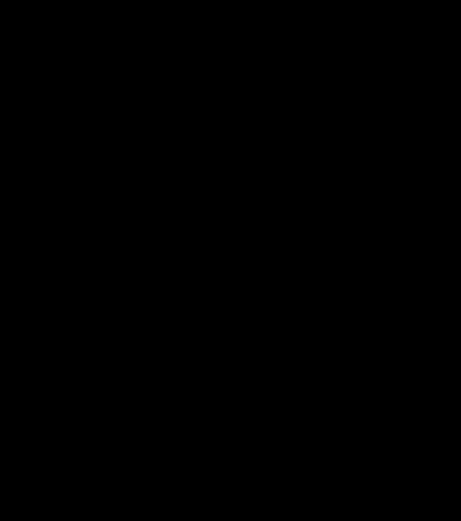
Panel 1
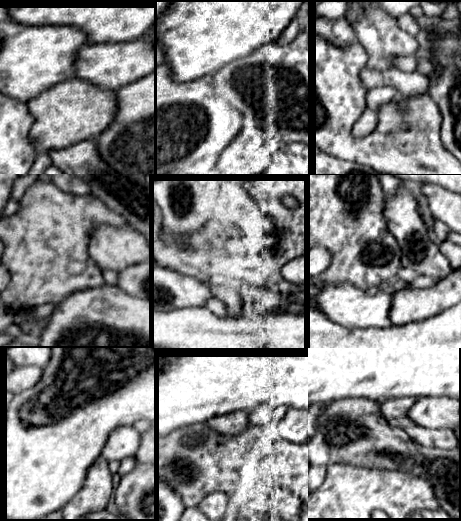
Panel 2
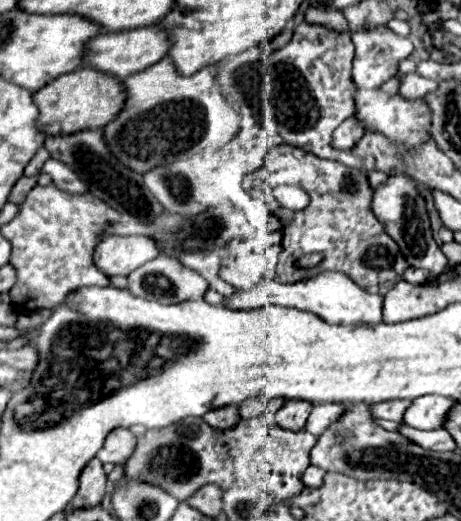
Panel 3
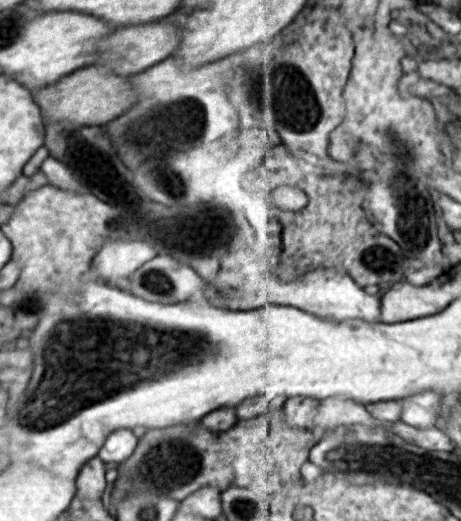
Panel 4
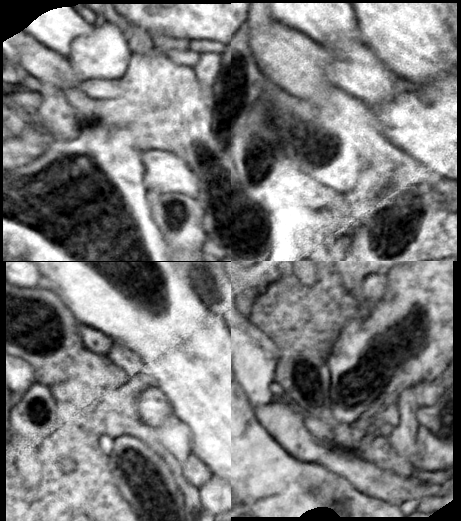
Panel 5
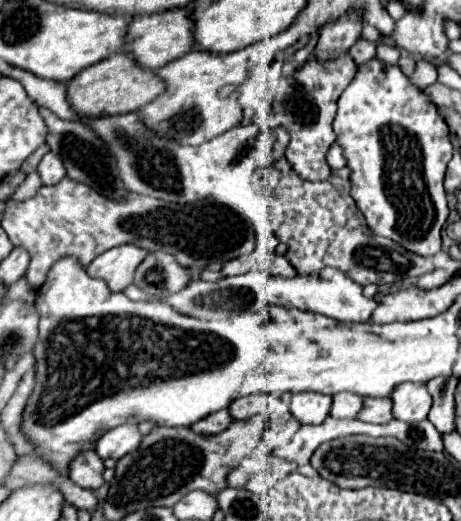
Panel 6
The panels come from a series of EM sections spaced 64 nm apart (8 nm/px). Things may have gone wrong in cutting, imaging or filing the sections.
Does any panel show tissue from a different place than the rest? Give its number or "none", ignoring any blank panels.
none

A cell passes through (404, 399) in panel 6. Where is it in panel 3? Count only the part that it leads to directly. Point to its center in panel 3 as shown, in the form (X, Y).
(431, 413)

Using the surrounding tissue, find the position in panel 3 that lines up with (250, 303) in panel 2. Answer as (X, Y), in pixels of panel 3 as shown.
(254, 296)

